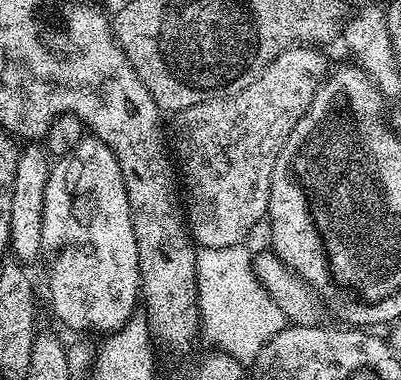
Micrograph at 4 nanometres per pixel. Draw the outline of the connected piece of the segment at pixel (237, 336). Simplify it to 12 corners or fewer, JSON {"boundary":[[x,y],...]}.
{"boundary":[[236,245],[197,254],[203,333],[242,363],[286,326]]}

